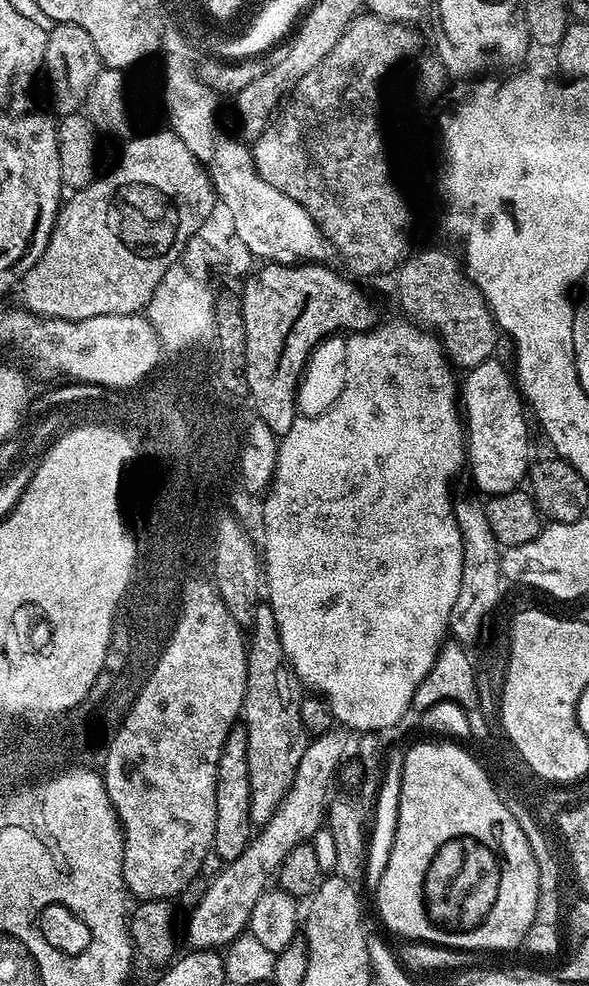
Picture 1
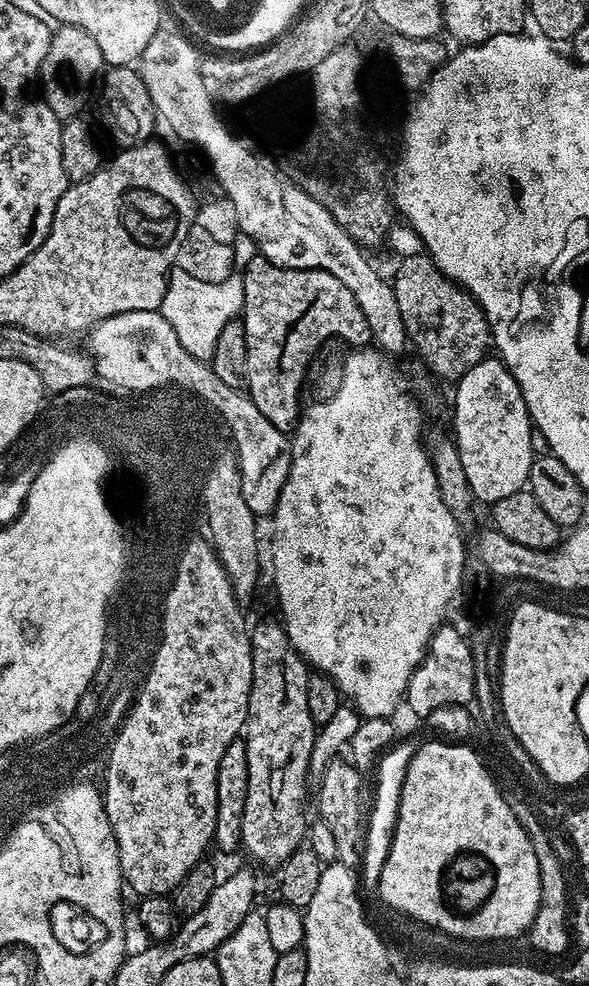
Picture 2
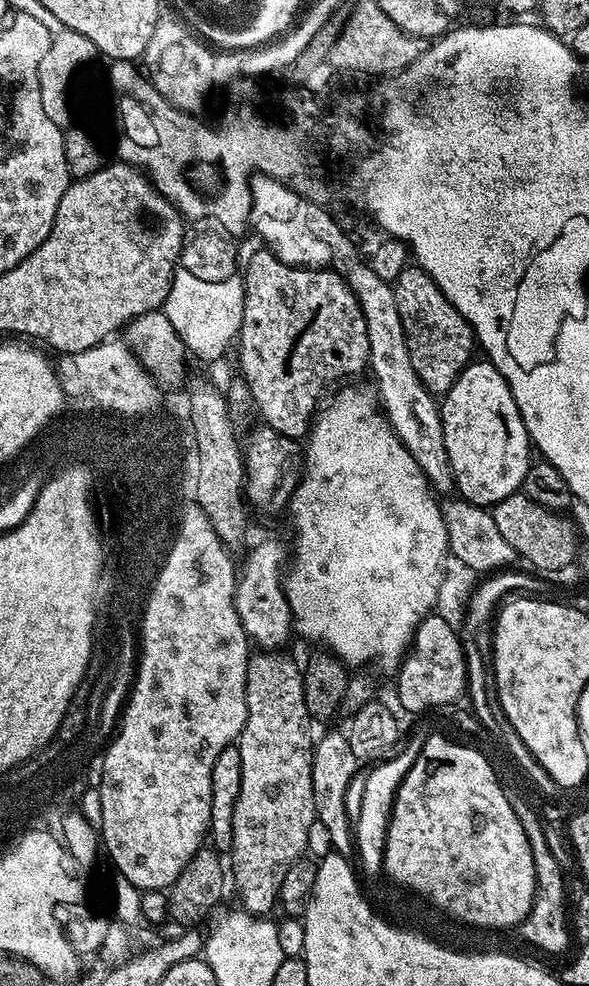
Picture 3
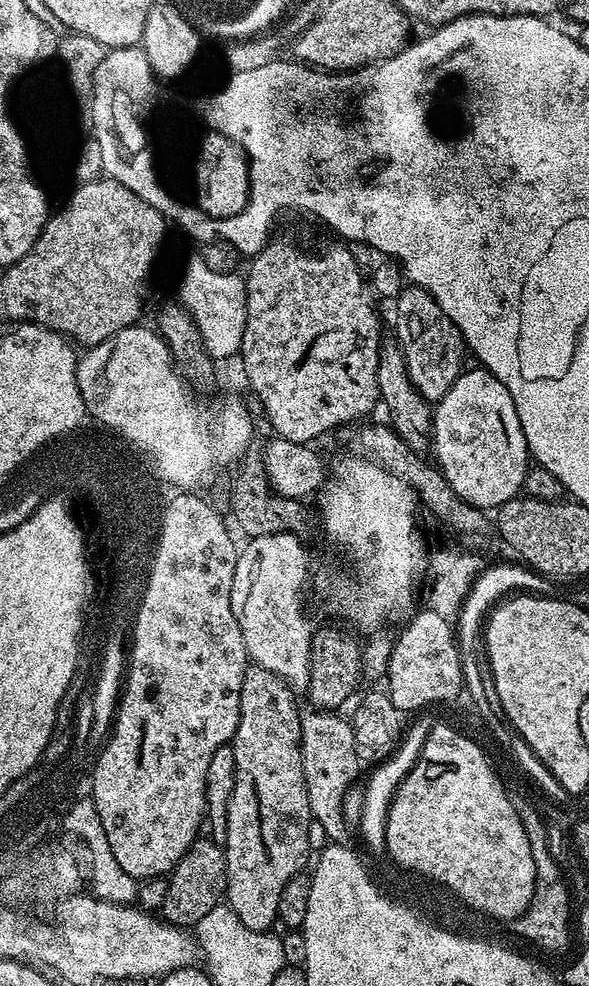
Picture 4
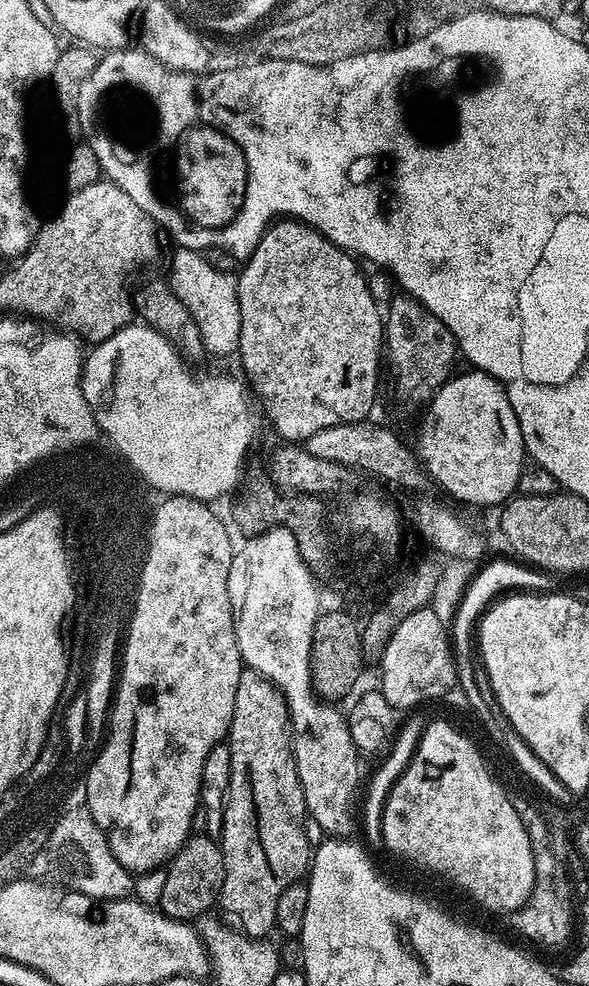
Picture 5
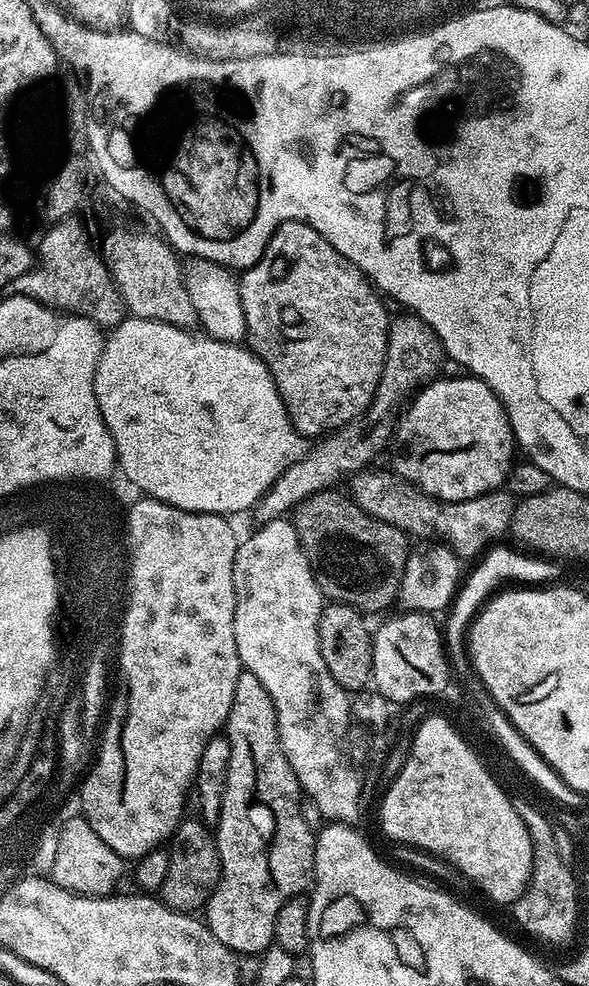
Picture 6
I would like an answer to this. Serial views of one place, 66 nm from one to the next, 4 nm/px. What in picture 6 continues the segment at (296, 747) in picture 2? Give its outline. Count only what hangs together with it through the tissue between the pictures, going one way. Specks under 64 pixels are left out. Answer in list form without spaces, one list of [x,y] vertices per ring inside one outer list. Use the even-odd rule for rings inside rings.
[[[242,670],[238,674],[238,686],[234,686],[234,702],[230,706],[226,735],[230,742],[230,766],[220,821],[214,829],[220,855],[220,881],[206,905],[206,923],[214,938],[218,938],[218,942],[222,942],[222,946],[226,946],[233,954],[245,952],[255,957],[274,943],[274,918],[278,918],[278,910],[282,910],[290,897],[309,891],[316,871],[317,833],[308,828],[300,809],[300,783],[294,770],[290,770],[290,762],[286,762],[286,754],[280,745],[274,702],[266,686],[262,686],[262,682],[258,682],[258,678],[254,678],[250,671]]]

